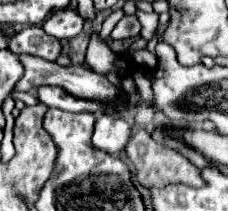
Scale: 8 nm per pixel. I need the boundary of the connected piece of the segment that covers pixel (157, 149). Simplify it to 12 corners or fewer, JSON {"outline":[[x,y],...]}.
{"outline":[[147,130],[125,154],[143,186],[169,182],[199,188],[201,170]]}

